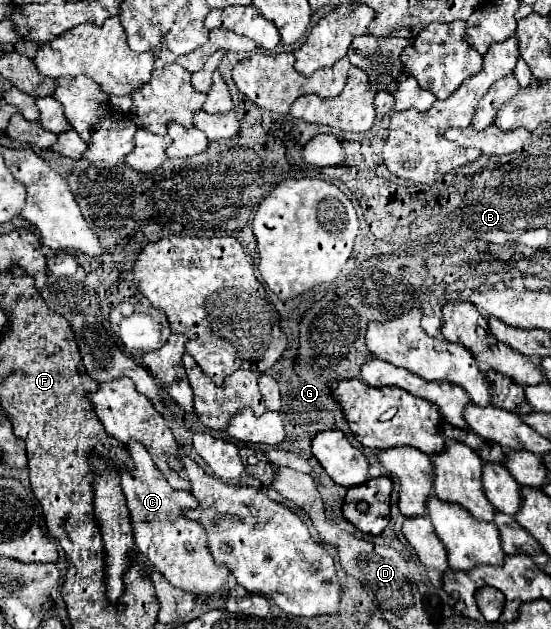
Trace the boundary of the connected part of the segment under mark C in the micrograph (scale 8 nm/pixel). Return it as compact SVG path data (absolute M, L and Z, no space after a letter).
M130 442L126 448L134 460L134 470L124 472L120 476L120 484L128 502L138 552L168 582L172 582L172 586L204 598L214 596L224 588L230 570L226 570L226 566L214 564L214 558L206 542L206 530L202 528L202 524L198 526L196 520L184 516L184 510L198 508L198 500L190 492L170 488L170 484L156 468L156 464L152 462L150 454L142 444Z

